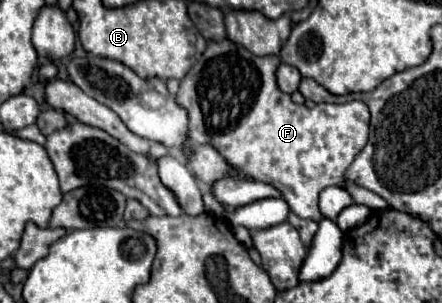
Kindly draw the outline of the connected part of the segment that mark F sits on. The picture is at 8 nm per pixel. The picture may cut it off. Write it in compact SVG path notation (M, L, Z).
M225 39L221 43L209 41L203 57L193 65L193 69L185 75L181 81L177 103L189 111L189 141L191 143L205 143L213 145L231 165L239 167L245 179L265 181L277 187L283 195L283 199L289 203L291 211L303 219L321 221L321 211L317 205L321 189L329 185L347 187L353 199L357 199L359 205L367 205L369 209L391 209L385 199L379 195L355 187L353 183L345 181L343 173L355 159L355 155L365 147L367 135L369 135L369 109L363 101L349 101L343 105L331 105L331 103L317 103L315 107L297 105L291 101L287 93L281 93L277 89L275 71L279 65L279 57L267 55L257 57L251 55L245 47Z

